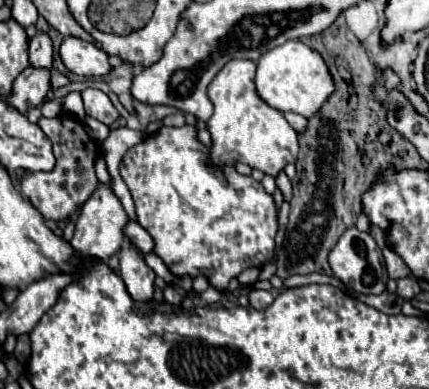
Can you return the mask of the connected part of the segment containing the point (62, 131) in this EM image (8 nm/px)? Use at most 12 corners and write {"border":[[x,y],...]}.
{"border":[[61,114],[37,124],[51,172],[25,172],[21,192],[43,218],[65,220],[95,192],[97,142]]}

